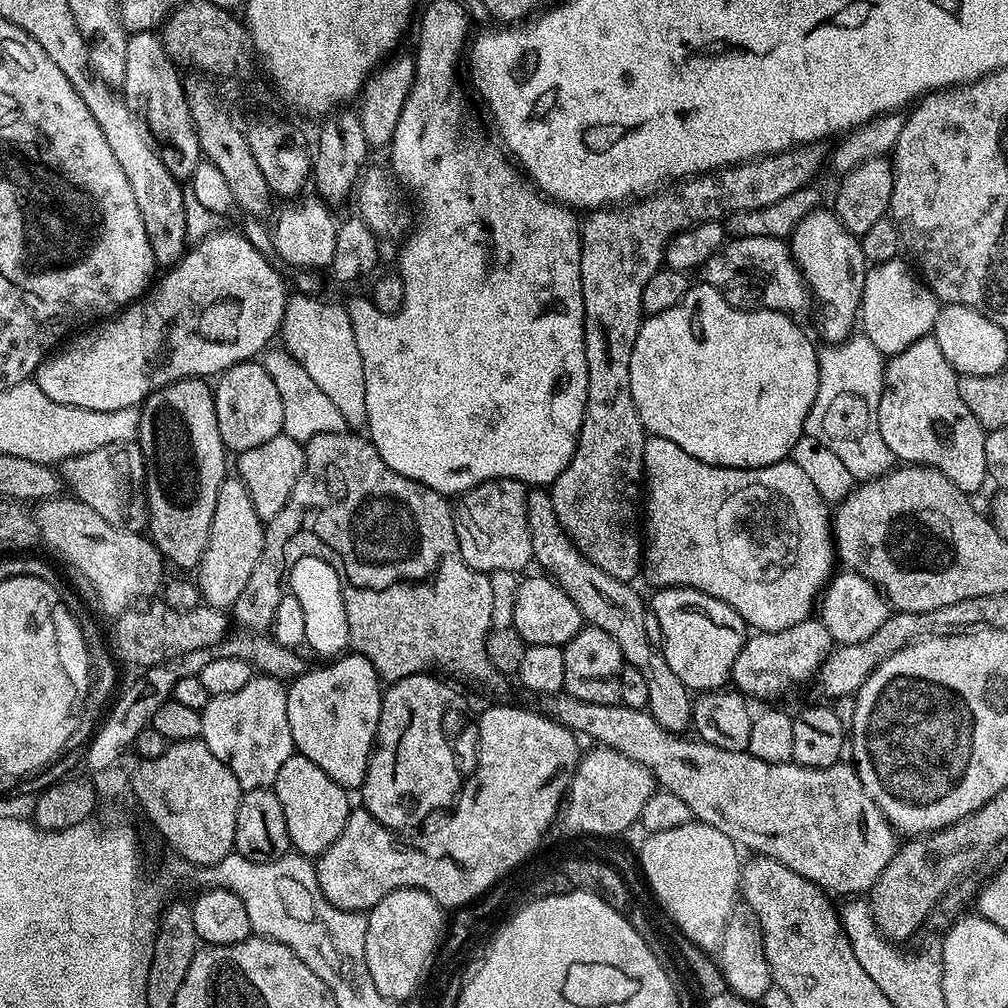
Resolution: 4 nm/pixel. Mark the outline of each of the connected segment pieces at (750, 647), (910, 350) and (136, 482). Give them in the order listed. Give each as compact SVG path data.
M818 618L803 620L786 630L756 632L749 635L738 658L734 658L731 683L748 698L757 696L760 700L768 700L771 696L780 696L795 684L804 684L811 676L813 679L833 647L830 630L826 630Z
M923 336L918 342L906 346L898 355L891 357L884 365L884 389L878 402L878 430L882 430L882 442L890 446L893 457L897 461L908 464L923 464L925 468L936 468L958 490L975 494L988 480L986 470L986 430L970 414L966 402L962 402L962 394L958 394L960 376L946 362L946 354L942 354L935 336Z
M139 443L98 446L98 450L90 450L90 454L78 454L60 461L58 471L61 481L72 490L71 495L90 506L90 510L102 514L110 526L131 532L145 531L148 522L146 473Z

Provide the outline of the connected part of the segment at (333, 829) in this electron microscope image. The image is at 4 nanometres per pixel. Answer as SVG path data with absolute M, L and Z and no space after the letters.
M294 754L282 762L274 785L278 802L282 802L282 814L286 814L288 843L299 855L309 858L321 856L324 851L342 834L348 821L349 793L334 778L330 778L310 758Z

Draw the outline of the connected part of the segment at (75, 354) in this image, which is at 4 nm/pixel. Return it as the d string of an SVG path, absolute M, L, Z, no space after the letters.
M213 230L203 240L195 241L185 251L184 255L180 257L179 262L171 265L165 272L168 273L164 277L161 275L155 281L154 286L149 287L148 291L136 303L129 304L127 308L123 309L119 314L113 315L111 318L105 318L93 323L87 330L73 335L67 343L57 347L55 351L44 357L42 363L36 367L34 383L42 390L42 394L46 394L46 398L50 398L59 404L74 406L75 408L85 408L86 410L136 408L143 404L144 398L156 388L172 384L175 380L219 377L220 373L225 372L230 366L241 364L244 360L259 357L277 339L278 333L281 331L283 314L287 308L290 290L284 285L284 280L280 277L279 270L246 237L239 236L236 232Z

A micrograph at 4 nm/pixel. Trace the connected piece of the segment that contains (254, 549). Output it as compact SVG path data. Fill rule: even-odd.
M226 478L218 490L208 545L194 572L194 583L207 607L228 610L238 602L250 574L254 574L254 566L258 566L258 558L262 558L265 527L244 483L238 478Z

